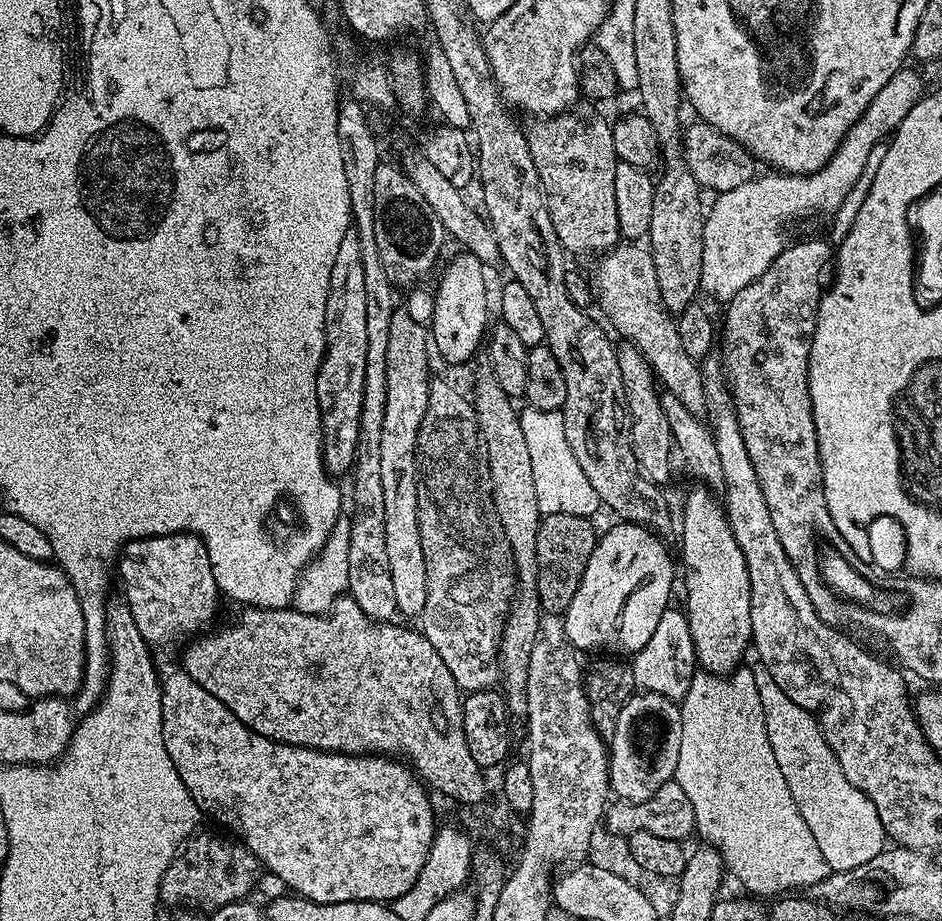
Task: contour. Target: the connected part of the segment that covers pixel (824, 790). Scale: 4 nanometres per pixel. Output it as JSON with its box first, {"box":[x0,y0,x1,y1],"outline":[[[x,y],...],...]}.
{"box":[755,666,886,872],"outline":[[[760,666],[755,669],[755,674],[774,758],[778,758],[778,766],[782,766],[786,786],[790,786],[790,794],[794,794],[794,802],[806,826],[810,826],[810,834],[814,834],[822,858],[826,858],[829,869],[834,872],[854,870],[870,862],[870,858],[886,847],[884,827],[878,818],[878,810],[874,810],[874,802],[846,778],[834,750],[830,750],[822,734],[819,720],[786,696],[782,686],[770,678],[770,670]]]}

